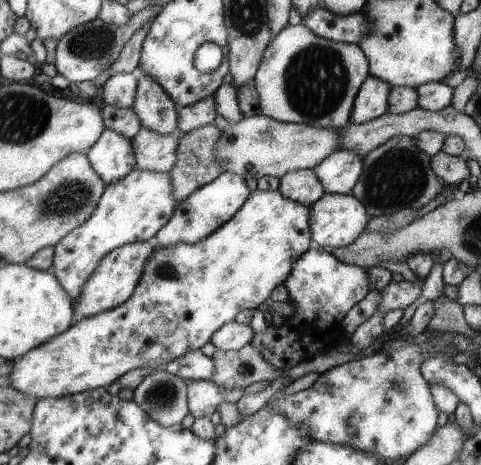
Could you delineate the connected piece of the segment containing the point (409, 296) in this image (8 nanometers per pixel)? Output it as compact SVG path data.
M417 277L415 282L392 282L382 290L382 302L378 309L390 312L392 309L406 309L421 294L422 286L426 278Z

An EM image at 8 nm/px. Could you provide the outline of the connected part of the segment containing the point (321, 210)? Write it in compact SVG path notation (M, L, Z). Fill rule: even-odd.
M324 193L311 204L310 210L312 239L327 250L351 245L358 236L366 232L365 228L370 219L367 207L351 193Z

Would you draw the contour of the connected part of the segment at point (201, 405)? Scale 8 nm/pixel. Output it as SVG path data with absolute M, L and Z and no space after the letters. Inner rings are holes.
M194 381L187 386L187 403L194 418L211 417L223 402L238 402L242 389L222 390L212 381Z

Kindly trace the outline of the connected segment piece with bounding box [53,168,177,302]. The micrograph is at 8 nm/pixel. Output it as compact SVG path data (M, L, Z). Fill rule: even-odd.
M137 168L120 182L110 185L95 215L55 246L54 272L77 302L91 276L112 251L130 243L154 238L154 234L171 219L176 207L168 173Z

